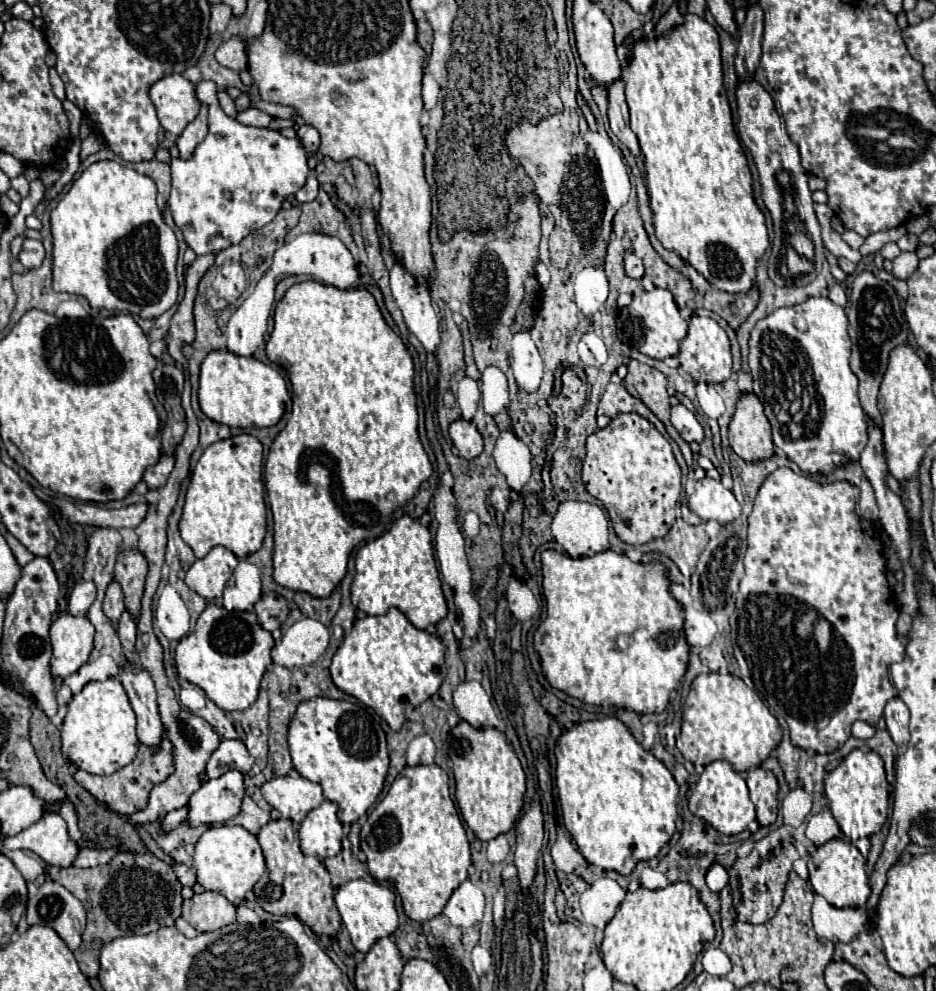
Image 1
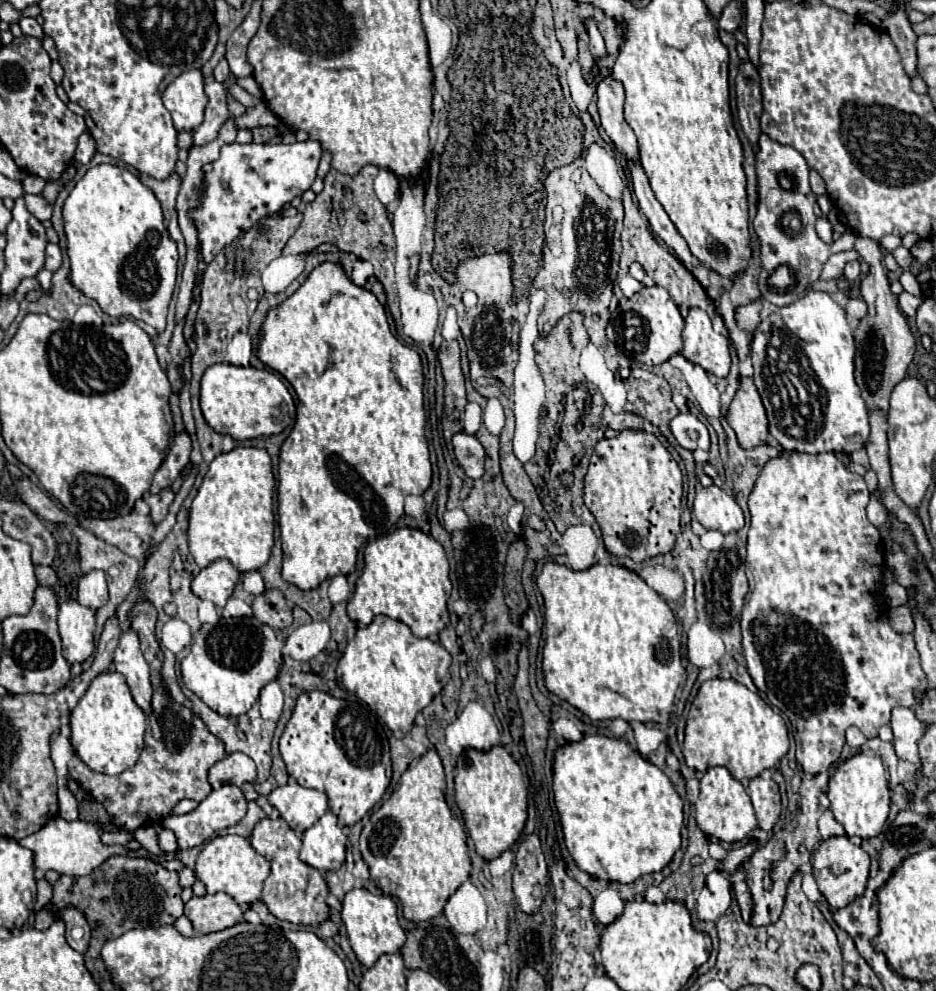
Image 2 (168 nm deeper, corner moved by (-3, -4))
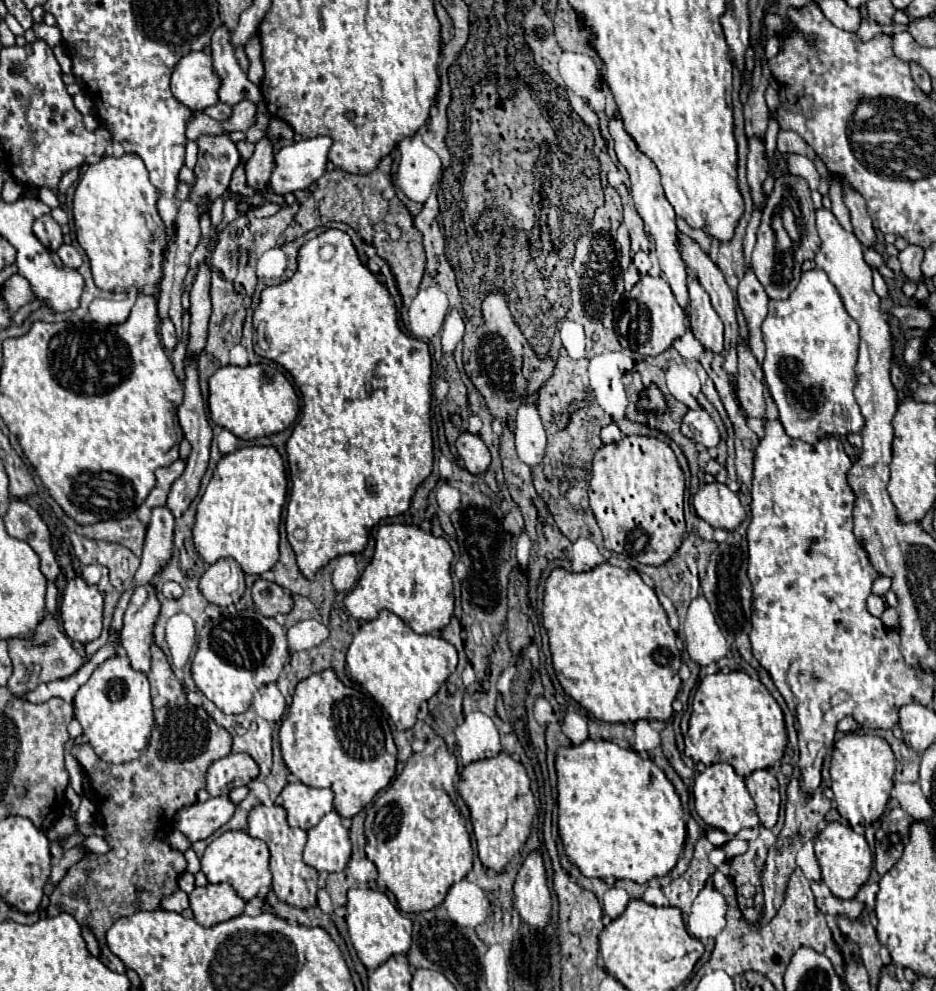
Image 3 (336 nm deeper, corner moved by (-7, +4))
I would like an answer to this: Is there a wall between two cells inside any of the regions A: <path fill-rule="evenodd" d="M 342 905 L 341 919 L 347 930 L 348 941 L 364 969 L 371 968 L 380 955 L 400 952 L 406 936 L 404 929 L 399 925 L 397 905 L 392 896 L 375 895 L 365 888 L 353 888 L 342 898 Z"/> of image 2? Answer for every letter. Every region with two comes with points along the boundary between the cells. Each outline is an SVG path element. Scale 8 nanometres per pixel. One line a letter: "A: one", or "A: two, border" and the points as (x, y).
A: one

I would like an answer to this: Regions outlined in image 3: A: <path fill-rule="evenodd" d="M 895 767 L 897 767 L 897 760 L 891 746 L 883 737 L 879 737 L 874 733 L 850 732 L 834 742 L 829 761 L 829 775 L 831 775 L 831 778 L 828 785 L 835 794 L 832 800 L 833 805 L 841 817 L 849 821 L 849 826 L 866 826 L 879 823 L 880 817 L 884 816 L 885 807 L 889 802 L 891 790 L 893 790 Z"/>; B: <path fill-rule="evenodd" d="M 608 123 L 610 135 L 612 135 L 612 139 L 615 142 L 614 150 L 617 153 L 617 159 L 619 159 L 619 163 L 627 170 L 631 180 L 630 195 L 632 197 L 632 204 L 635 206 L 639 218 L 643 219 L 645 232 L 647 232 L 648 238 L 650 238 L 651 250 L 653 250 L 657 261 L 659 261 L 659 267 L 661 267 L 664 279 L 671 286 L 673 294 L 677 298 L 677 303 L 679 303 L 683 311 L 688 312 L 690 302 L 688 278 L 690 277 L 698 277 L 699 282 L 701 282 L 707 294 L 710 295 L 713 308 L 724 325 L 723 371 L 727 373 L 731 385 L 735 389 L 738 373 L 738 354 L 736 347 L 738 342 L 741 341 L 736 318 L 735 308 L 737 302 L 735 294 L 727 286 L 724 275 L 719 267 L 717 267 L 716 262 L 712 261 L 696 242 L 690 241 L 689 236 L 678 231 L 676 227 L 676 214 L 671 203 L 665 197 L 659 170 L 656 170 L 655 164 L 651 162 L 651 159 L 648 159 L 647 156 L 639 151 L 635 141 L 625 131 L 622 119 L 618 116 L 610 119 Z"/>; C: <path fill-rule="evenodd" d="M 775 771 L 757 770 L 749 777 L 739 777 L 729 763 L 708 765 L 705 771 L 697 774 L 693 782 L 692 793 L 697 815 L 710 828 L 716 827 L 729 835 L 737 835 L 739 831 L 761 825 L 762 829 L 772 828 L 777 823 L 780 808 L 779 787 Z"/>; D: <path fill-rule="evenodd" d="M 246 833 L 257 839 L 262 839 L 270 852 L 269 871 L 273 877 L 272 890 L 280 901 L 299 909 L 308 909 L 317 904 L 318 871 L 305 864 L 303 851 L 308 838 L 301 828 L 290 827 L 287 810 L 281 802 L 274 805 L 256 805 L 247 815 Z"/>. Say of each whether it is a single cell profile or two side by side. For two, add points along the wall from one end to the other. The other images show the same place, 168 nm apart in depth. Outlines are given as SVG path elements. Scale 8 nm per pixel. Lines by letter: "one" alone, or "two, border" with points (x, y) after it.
A: one
B: two, border (679, 232), (677, 236), (680, 241), (681, 257), (685, 261), (687, 272), (691, 276)
C: two, border (744, 778), (744, 785), (754, 802), (760, 824)
D: one

